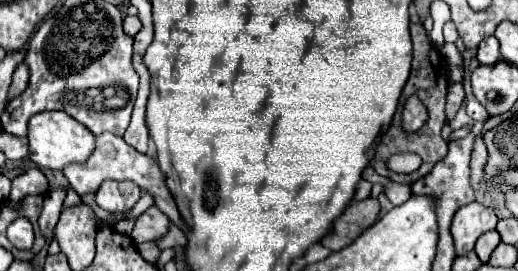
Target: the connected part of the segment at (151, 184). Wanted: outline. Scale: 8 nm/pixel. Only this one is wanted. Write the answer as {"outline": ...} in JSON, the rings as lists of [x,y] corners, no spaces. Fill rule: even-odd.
{"outline":[[[108,132],[100,134],[100,136],[96,138],[96,150],[92,152],[92,156],[90,156],[84,164],[70,164],[70,166],[64,168],[62,172],[64,172],[64,176],[68,178],[72,190],[78,192],[80,196],[84,196],[84,194],[94,194],[94,192],[100,188],[100,184],[106,182],[106,180],[128,180],[128,182],[134,182],[138,188],[146,190],[146,192],[154,198],[154,204],[156,204],[162,212],[166,212],[166,216],[168,216],[176,226],[184,228],[184,222],[180,220],[180,214],[178,214],[176,204],[174,204],[174,200],[172,200],[172,194],[168,192],[168,188],[166,188],[166,184],[164,184],[164,174],[160,172],[158,162],[152,160],[150,154],[142,154],[142,152],[138,152],[136,148],[128,146],[128,144],[124,142],[124,138],[120,138],[120,136],[116,136],[116,134],[108,134]]]}

